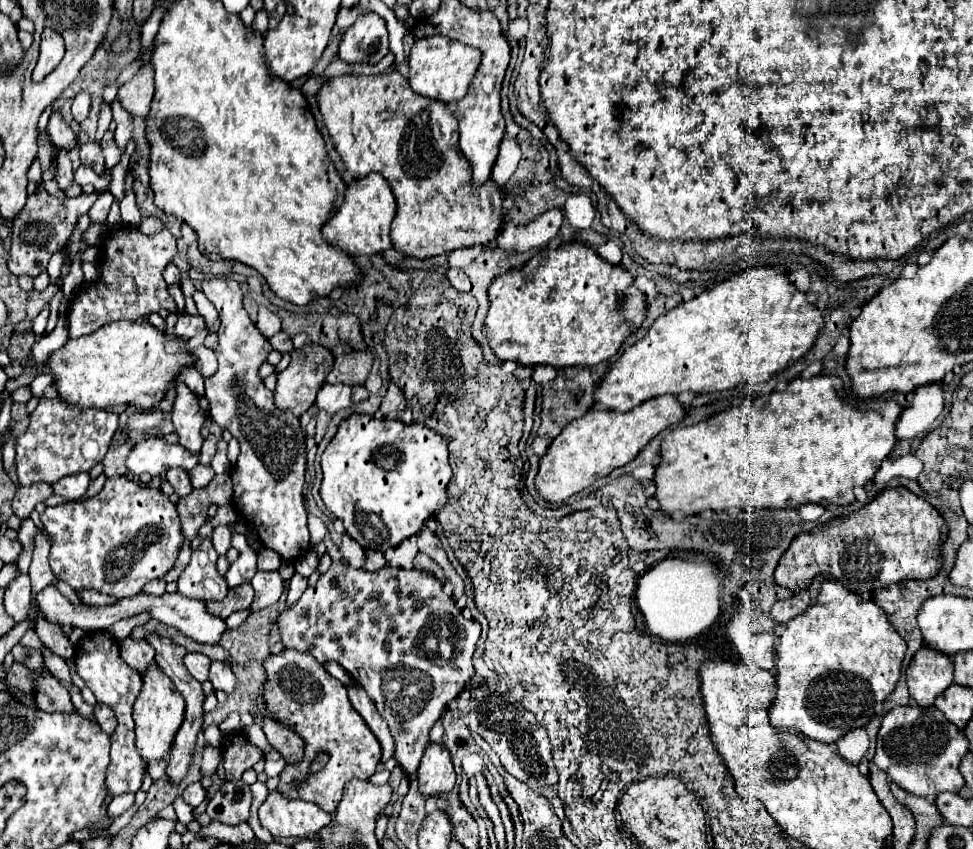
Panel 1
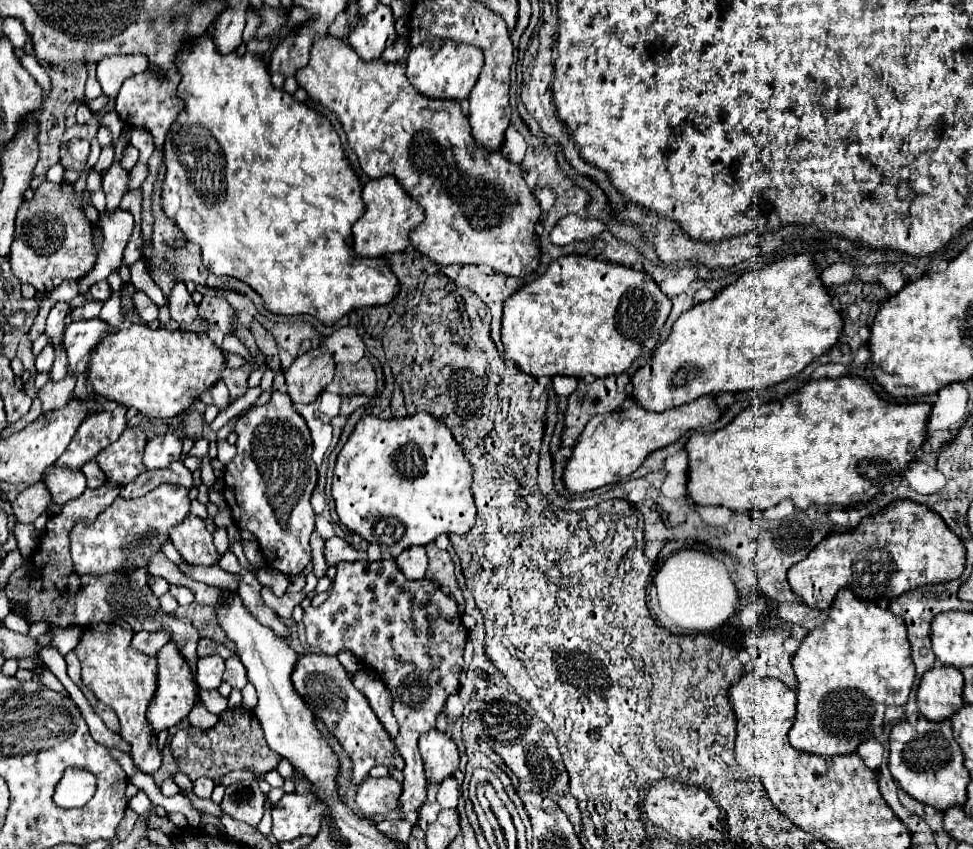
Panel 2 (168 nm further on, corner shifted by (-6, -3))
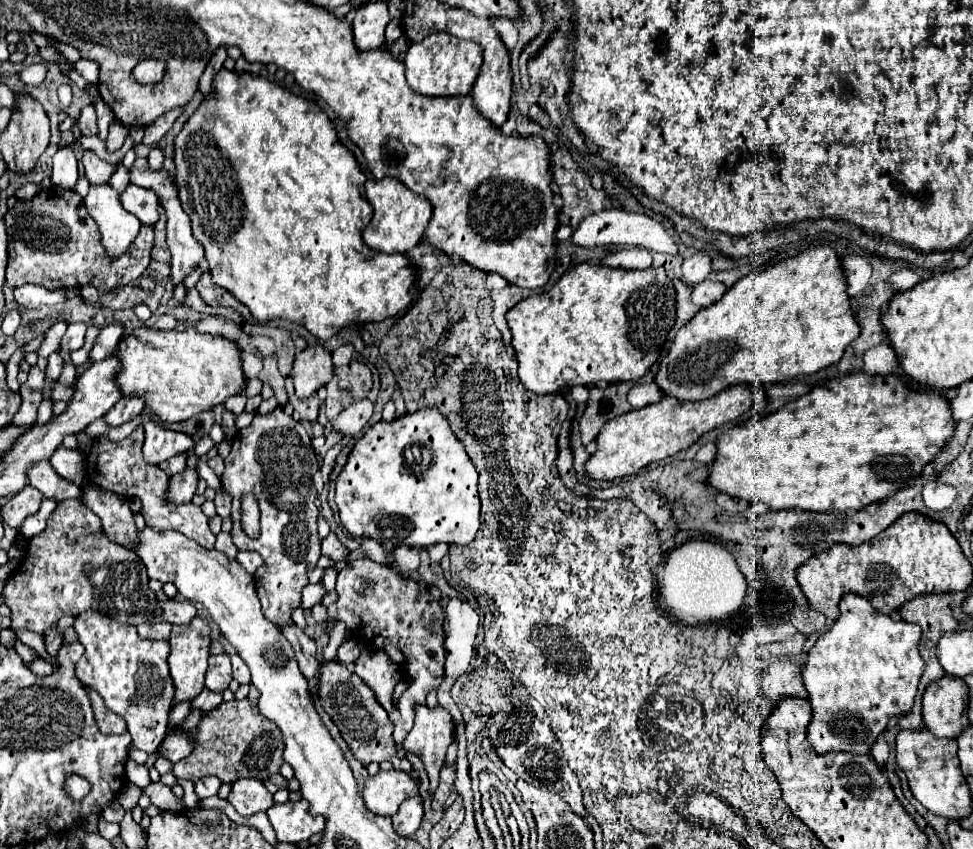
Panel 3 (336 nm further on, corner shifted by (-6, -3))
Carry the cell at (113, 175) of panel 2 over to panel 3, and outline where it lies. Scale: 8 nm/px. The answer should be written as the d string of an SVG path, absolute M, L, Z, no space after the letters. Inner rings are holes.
M129 183L123 193L119 193L121 205L131 211L133 215L139 217L141 223L153 225L159 215L157 215L157 195L151 189L141 189L139 185Z

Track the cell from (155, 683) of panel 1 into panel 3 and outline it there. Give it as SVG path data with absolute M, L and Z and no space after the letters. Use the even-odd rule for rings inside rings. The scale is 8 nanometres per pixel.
M195 617L195 623L191 623L191 627L173 627L171 635L169 635L169 671L171 671L171 679L175 685L175 697L173 697L173 707L183 703L183 701L193 701L201 691L203 691L203 677L207 671L207 657L209 657L209 625L205 621L201 621L199 617Z

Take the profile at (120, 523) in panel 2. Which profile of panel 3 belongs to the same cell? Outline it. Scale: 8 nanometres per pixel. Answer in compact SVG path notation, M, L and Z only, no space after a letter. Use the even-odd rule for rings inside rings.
M185 469L183 473L175 475L169 479L169 489L165 493L165 499L169 505L183 505L189 503L195 495L195 487L197 487L197 471L195 469Z

